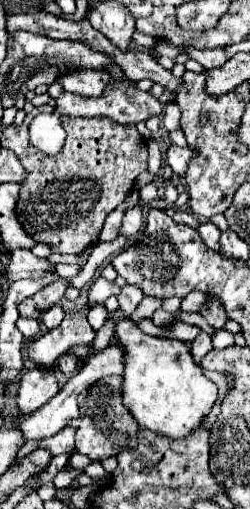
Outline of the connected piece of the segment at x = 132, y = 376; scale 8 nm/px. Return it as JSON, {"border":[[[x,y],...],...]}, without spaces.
{"border":[[[121,318],[115,324],[115,338],[123,350],[123,406],[133,414],[141,428],[169,438],[191,434],[207,416],[217,400],[217,386],[203,376],[193,362],[189,346],[179,340],[143,334],[133,320]]]}

